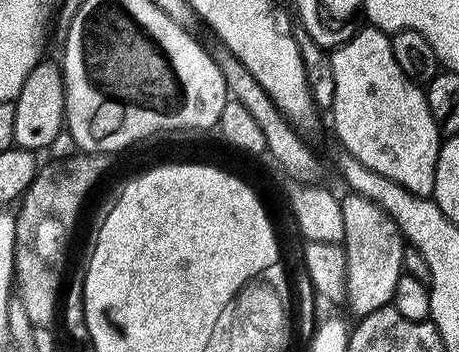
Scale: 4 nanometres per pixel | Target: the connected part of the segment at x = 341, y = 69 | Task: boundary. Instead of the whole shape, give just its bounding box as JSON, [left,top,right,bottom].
[329,24,443,198]

